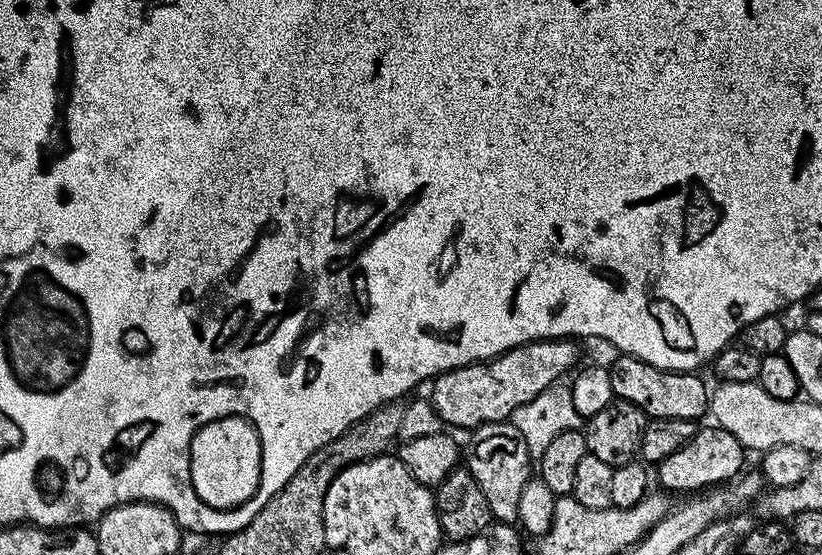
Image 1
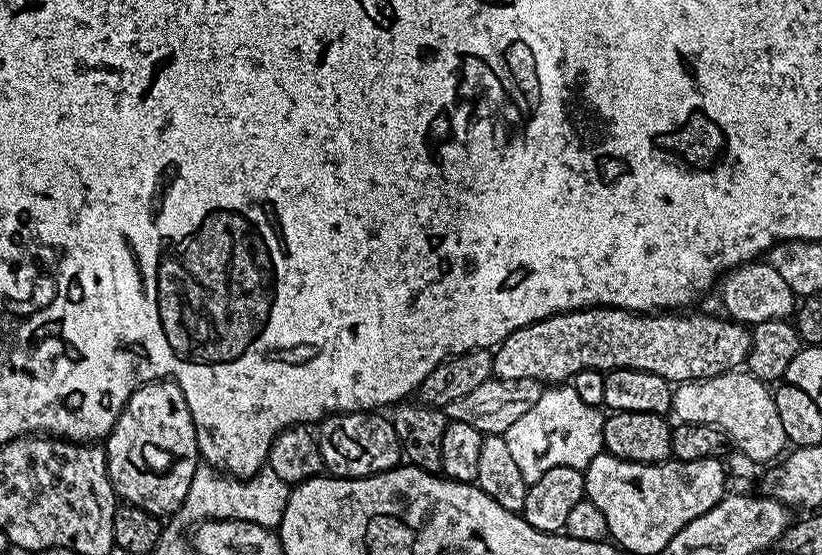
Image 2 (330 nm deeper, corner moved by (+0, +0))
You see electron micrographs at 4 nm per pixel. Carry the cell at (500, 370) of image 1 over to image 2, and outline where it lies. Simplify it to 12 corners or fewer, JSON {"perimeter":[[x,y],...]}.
{"perimeter":[[607,306],[495,349],[497,380],[629,368],[677,385],[747,361],[749,325]]}

